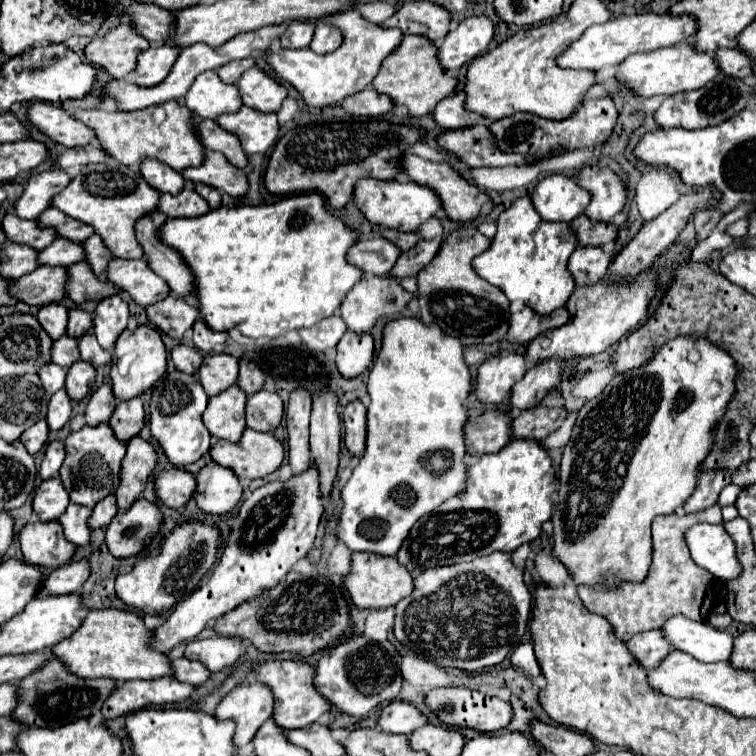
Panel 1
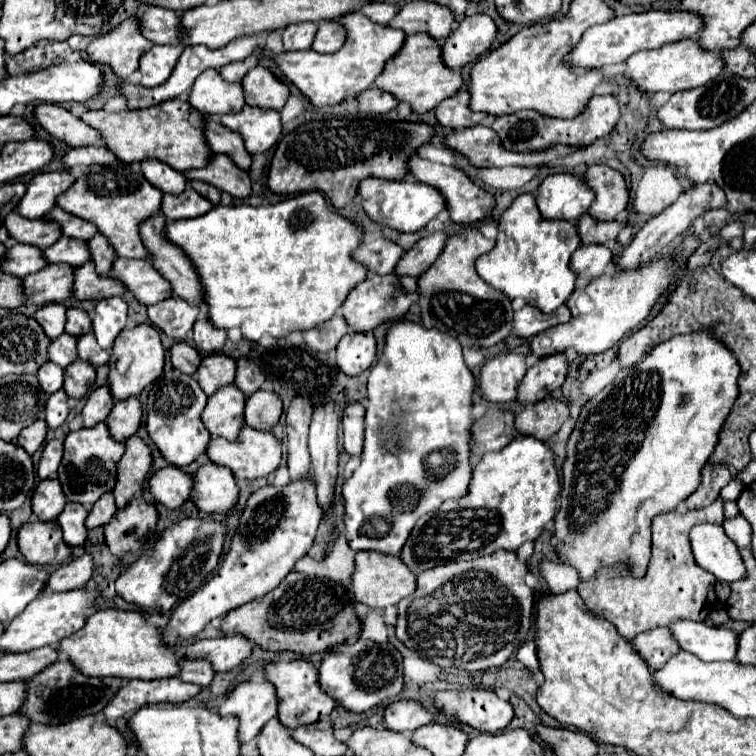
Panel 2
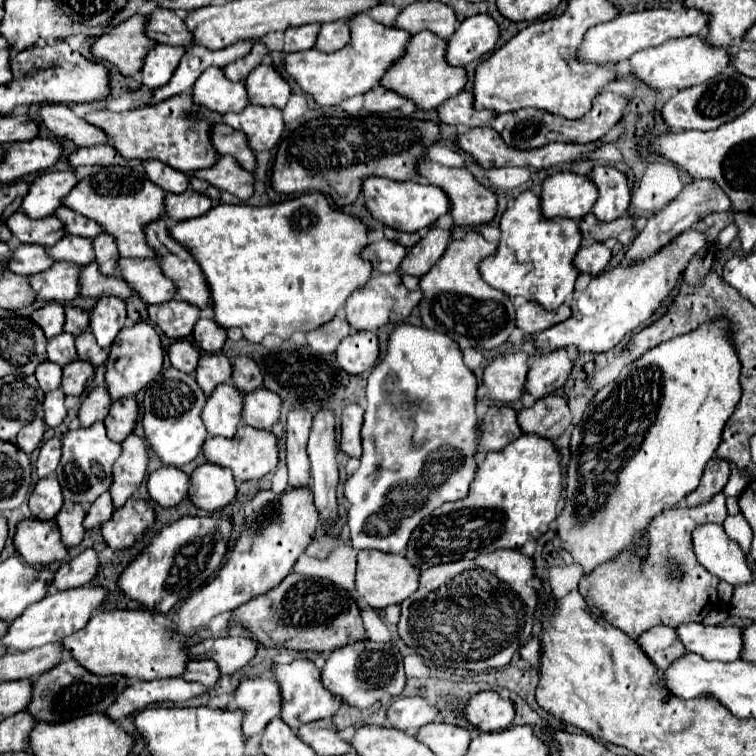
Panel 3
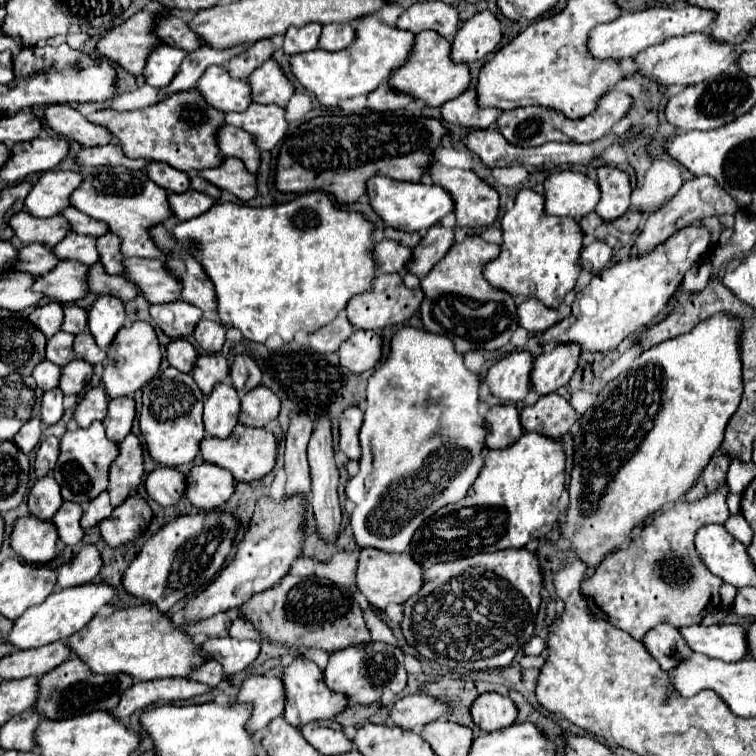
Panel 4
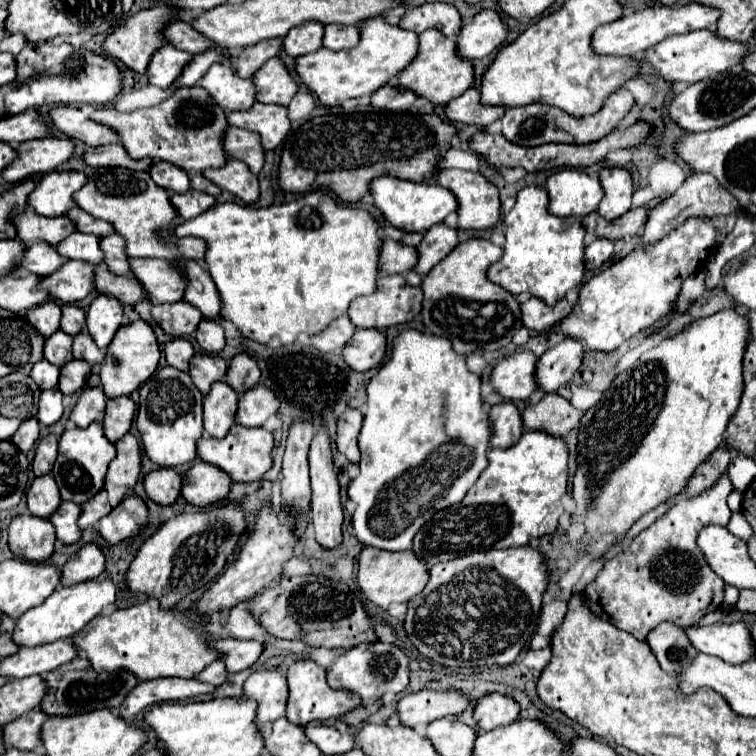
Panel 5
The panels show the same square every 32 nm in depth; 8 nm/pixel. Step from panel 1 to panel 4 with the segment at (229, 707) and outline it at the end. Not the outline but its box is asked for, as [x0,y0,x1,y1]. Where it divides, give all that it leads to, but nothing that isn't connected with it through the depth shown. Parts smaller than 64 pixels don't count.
[236,676,284,734]

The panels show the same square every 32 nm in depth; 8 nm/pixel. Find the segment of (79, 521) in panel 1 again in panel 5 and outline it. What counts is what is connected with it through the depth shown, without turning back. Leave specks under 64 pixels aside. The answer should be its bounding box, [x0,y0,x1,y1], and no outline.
[50,502,82,544]

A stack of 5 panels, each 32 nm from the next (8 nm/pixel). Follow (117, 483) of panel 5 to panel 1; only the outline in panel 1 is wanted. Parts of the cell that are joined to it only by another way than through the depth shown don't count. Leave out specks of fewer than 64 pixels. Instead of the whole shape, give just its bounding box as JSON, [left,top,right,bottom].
[116,436,156,512]

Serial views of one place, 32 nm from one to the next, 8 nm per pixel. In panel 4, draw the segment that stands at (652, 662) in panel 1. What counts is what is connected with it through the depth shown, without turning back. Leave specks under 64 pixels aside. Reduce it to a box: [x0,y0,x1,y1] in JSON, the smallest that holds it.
[642,624,694,672]

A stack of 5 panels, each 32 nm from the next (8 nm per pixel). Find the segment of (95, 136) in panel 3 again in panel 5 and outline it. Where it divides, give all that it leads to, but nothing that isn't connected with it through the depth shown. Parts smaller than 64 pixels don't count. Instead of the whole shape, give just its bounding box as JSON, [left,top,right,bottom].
[50,106,120,146]

